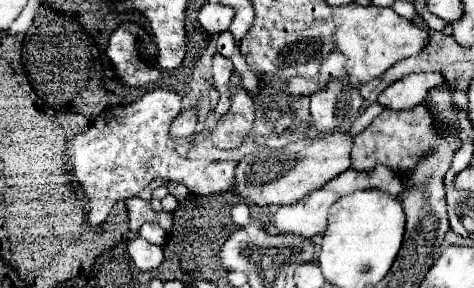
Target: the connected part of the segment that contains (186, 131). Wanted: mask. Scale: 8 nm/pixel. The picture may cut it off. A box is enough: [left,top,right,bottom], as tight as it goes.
[171,108,199,136]

